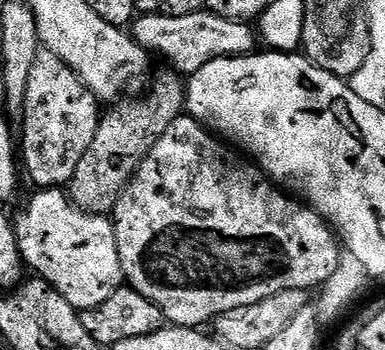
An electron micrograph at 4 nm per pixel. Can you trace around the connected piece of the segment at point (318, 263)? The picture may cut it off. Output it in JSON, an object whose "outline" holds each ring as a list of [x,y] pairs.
{"outline":[[[190,114],[177,117],[173,126],[169,126],[169,130],[165,130],[165,134],[161,134],[157,146],[153,146],[153,150],[149,150],[149,154],[135,172],[135,177],[127,183],[127,188],[121,194],[113,213],[117,250],[121,258],[124,281],[133,290],[137,290],[137,294],[145,294],[145,298],[149,298],[149,302],[153,302],[153,306],[157,306],[163,311],[164,321],[177,328],[202,329],[204,326],[210,325],[221,314],[229,314],[229,310],[241,310],[245,306],[253,306],[253,302],[273,298],[285,290],[307,292],[312,290],[311,288],[322,289],[323,284],[329,282],[333,270],[337,270],[341,244],[331,225],[314,208],[300,202],[294,195],[288,194],[284,189],[272,183],[267,173],[258,164],[226,146],[231,147],[211,129],[203,127],[198,120],[193,119]]]}

